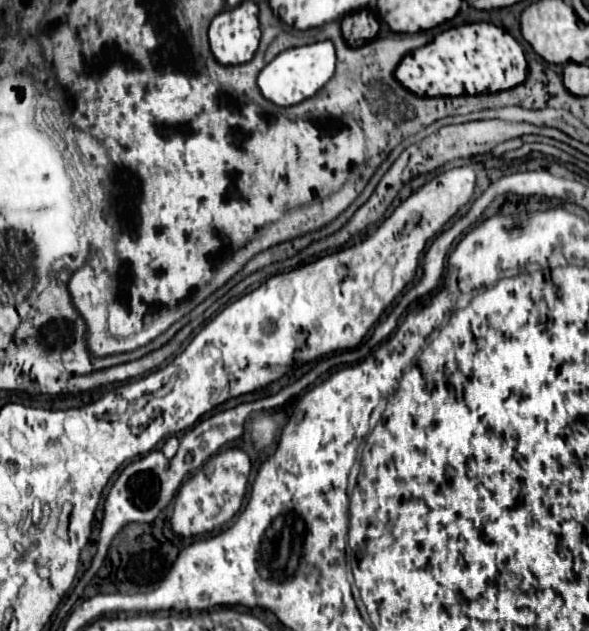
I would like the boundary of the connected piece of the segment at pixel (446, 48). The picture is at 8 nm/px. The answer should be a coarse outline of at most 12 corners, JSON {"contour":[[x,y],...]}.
{"contour":[[462,24],[406,54],[418,96],[474,96],[526,80],[520,44]]}

